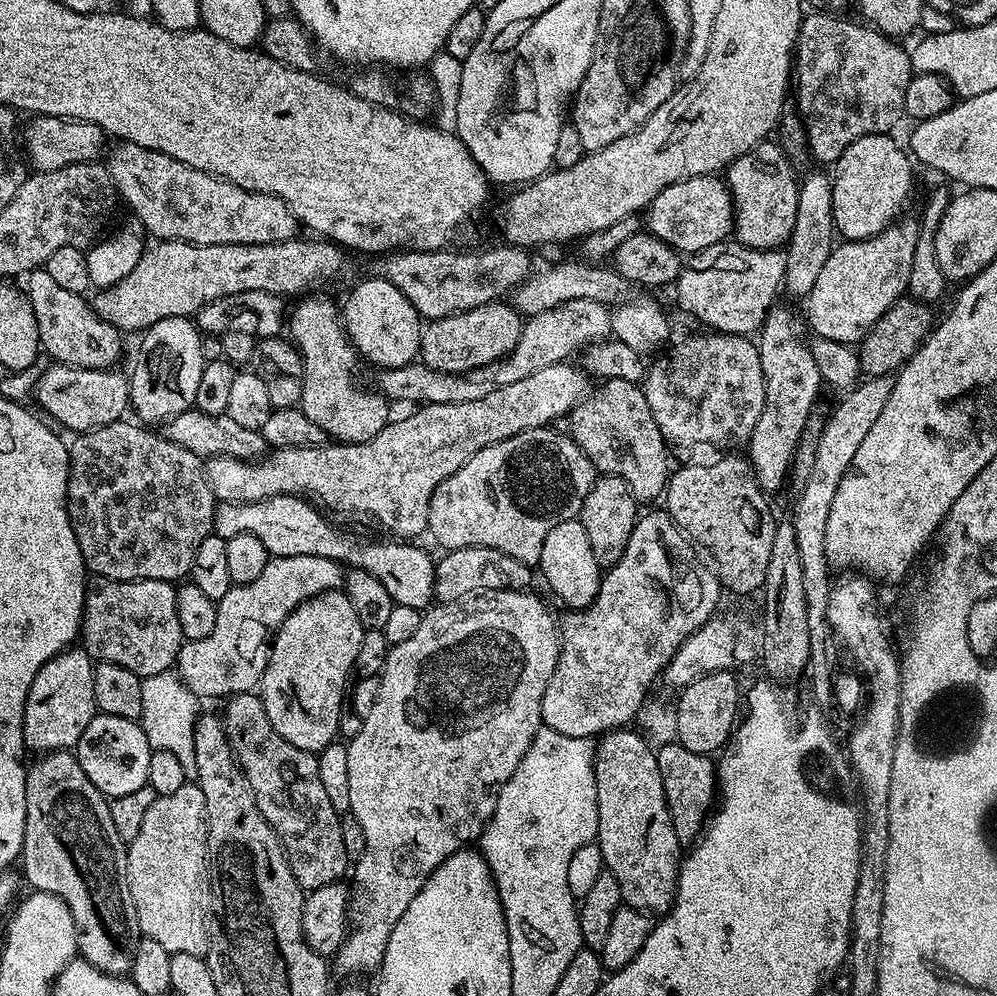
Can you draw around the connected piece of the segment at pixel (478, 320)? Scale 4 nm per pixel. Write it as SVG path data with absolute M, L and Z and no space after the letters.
M488 303L433 319L420 337L419 359L423 367L439 372L469 372L512 352L522 335L522 316L509 303L502 303Z

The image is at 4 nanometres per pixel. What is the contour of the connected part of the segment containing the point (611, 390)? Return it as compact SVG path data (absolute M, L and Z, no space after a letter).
M606 380L595 385L597 388L577 401L570 413L572 429L570 435L576 445L586 454L586 458L597 473L606 476L617 476L630 486L632 495L637 501L656 500L665 495L668 487L670 467L668 468L668 452L670 445L658 430L658 422L654 422L654 414L650 414L650 402L646 402L643 387L631 380Z

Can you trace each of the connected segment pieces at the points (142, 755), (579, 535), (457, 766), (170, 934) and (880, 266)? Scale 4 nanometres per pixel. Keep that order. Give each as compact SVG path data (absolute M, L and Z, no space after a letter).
M97 714L93 716L90 726L86 726L78 756L86 778L90 778L90 782L94 782L96 789L105 797L113 798L131 794L147 785L152 749L137 721Z
M579 519L564 520L552 528L547 535L538 568L544 571L553 594L565 600L569 609L588 610L597 603L596 595L602 592L602 569L594 558L594 550L590 550L590 538L586 538L586 530L580 525Z
M488 590L483 594L473 594L465 599L458 600L455 604L439 603L437 606L429 607L427 611L423 613L421 622L418 625L418 630L416 630L406 642L401 642L389 647L388 657L384 663L384 671L381 672L378 677L378 683L380 683L380 685L376 688L376 701L369 706L368 712L365 711L363 713L364 721L362 722L362 730L358 730L358 734L351 737L346 744L348 749L346 763L348 764L350 777L350 814L356 819L358 826L362 826L362 830L366 834L366 850L362 854L362 858L355 861L354 864L354 872L356 868L356 885L350 888L348 907L346 909L346 920L350 927L347 929L344 940L341 941L334 957L334 963L336 963L336 968L334 964L335 975L337 972L340 976L356 976L359 972L375 973L377 969L379 969L380 963L384 961L384 955L386 954L386 942L390 942L390 934L394 930L398 918L402 918L402 914L406 914L406 906L410 906L410 902L414 902L414 894L418 894L422 890L426 878L430 878L430 874L434 874L434 870L438 870L438 866L442 866L442 862L446 862L446 858L450 858L450 854L459 852L461 848L471 845L473 843L471 840L479 841L481 839L482 833L488 821L492 819L492 815L496 809L498 794L502 790L502 786L512 777L514 770L518 766L518 762L522 762L526 750L530 750L530 746L536 737L536 732L542 726L540 703L542 702L542 694L546 692L546 682L550 682L550 674L554 672L554 666L558 660L558 654L560 653L560 633L557 623L554 621L554 618L552 620L551 616L544 610L543 604L536 597L528 595L529 593L527 591Z
M186 782L182 786L182 790L174 790L174 794L166 794L165 796L157 796L156 801L148 811L139 827L138 836L127 845L126 855L122 861L122 875L126 886L128 887L128 898L132 902L132 912L134 920L140 923L140 928L147 939L159 942L165 950L171 954L194 954L195 956L207 957L208 945L210 943L210 931L208 932L208 923L212 920L212 904L214 908L214 880L210 875L210 857L208 854L208 815L206 814L206 802L204 795L200 789L199 783Z
M897 219L877 236L850 240L833 247L806 297L808 324L815 335L836 343L856 346L868 330L908 291L914 250L918 246L920 221Z

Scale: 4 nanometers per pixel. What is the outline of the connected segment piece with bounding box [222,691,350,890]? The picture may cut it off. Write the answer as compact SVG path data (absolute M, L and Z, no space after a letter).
M255 691L229 696L225 704L228 705L222 717L224 737L262 818L280 839L298 886L311 890L343 881L350 861L346 846L342 846L342 816L330 806L322 778L318 778L316 756L286 742L286 738L274 730L266 706Z

